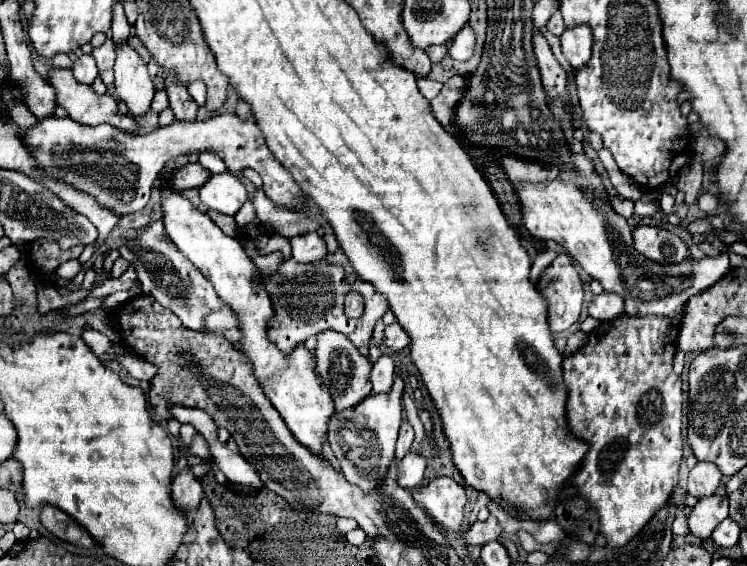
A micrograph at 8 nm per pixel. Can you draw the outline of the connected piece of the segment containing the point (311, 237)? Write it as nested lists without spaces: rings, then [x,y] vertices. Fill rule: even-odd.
[[[307,232],[307,234],[301,234],[301,236],[293,236],[291,238],[291,248],[293,248],[293,258],[301,264],[319,262],[327,256],[325,238],[319,236],[317,232]]]

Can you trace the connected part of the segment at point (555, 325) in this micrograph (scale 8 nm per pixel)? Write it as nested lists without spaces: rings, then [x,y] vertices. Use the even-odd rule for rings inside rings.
[[[559,254],[543,272],[539,292],[549,302],[549,330],[553,334],[569,330],[577,322],[583,302],[581,276],[569,254]]]

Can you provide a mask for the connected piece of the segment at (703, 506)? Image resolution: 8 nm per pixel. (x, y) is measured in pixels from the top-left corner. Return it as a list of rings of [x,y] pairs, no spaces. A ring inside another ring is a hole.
[[[709,496],[701,498],[689,516],[689,530],[697,538],[705,540],[711,536],[711,532],[729,516],[729,500],[725,496]]]

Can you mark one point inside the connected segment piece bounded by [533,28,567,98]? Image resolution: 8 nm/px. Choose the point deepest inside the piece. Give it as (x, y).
(553, 76)

